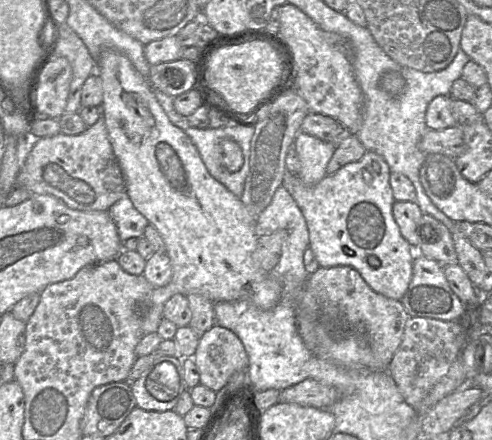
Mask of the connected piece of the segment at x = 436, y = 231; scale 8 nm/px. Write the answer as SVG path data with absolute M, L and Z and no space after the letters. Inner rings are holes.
M422 214L418 225L420 243L416 254L437 261L441 266L458 264L452 234L434 217Z

